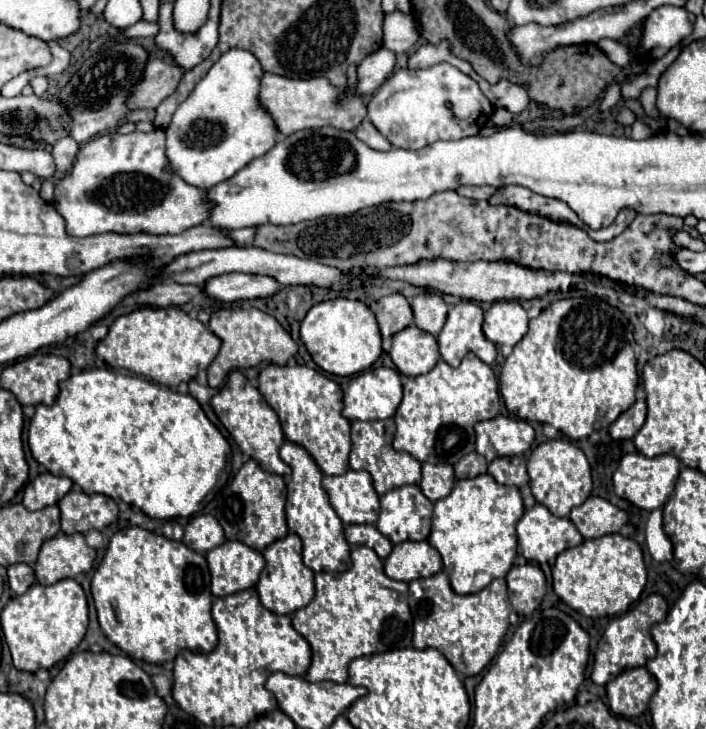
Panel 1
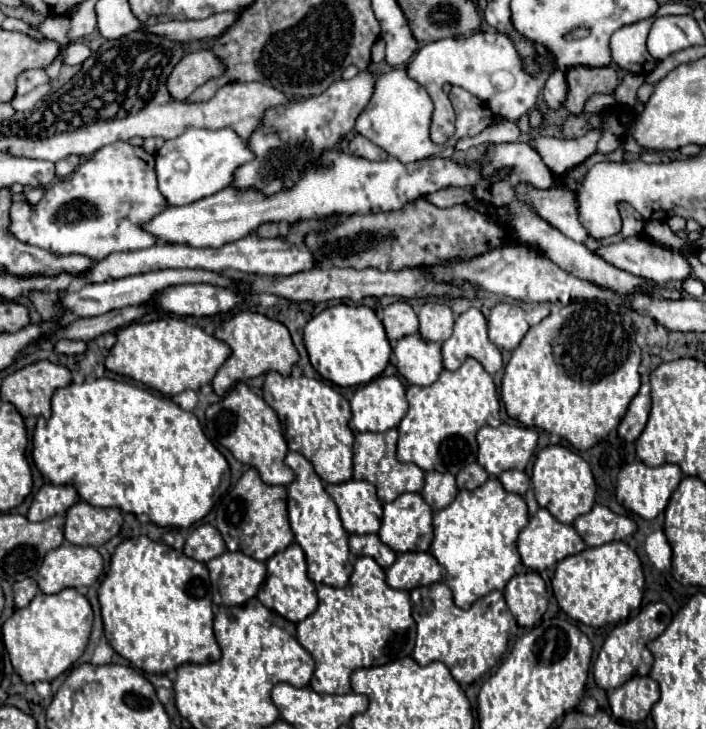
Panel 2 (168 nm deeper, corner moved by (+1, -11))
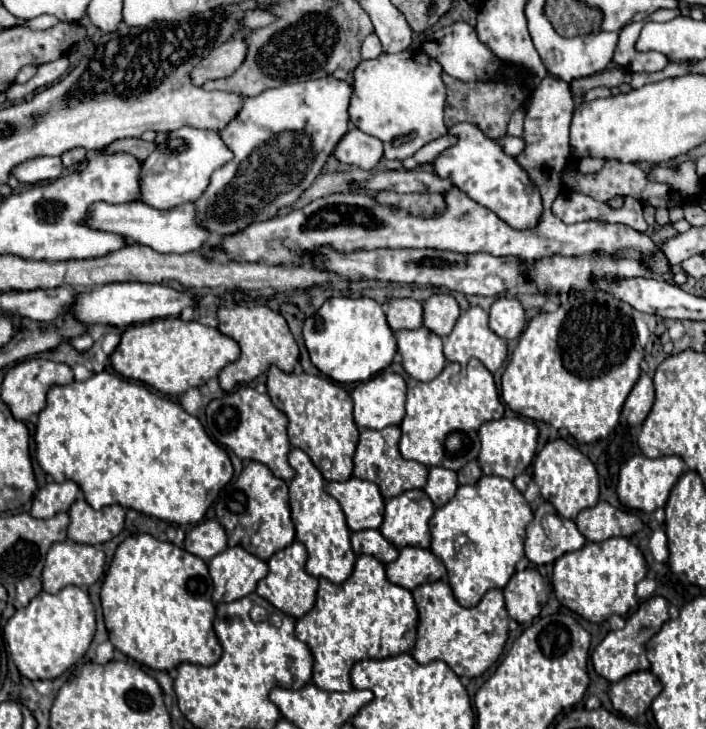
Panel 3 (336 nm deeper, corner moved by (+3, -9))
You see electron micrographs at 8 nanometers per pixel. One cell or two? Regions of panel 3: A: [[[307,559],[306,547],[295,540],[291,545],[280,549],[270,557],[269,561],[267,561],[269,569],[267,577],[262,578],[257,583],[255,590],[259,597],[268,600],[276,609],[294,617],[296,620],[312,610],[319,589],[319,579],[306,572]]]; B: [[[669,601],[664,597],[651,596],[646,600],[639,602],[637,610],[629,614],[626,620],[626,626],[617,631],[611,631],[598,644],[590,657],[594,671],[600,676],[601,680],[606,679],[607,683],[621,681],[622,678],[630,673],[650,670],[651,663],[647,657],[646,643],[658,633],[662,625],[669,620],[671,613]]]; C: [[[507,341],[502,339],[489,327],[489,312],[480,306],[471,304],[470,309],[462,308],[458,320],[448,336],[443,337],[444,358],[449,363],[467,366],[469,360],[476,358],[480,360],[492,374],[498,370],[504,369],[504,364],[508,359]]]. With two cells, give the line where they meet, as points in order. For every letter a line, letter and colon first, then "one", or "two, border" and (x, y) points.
A: one
B: one
C: one

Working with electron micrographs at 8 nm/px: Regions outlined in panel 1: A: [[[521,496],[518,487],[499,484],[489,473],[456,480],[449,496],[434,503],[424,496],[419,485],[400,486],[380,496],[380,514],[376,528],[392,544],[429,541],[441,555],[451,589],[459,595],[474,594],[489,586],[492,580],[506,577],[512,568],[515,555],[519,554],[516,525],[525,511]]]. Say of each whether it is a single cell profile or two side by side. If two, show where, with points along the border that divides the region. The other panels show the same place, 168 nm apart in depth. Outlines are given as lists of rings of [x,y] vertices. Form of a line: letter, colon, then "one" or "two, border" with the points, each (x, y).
A: two, border (434, 503), (432, 505), (427, 540)

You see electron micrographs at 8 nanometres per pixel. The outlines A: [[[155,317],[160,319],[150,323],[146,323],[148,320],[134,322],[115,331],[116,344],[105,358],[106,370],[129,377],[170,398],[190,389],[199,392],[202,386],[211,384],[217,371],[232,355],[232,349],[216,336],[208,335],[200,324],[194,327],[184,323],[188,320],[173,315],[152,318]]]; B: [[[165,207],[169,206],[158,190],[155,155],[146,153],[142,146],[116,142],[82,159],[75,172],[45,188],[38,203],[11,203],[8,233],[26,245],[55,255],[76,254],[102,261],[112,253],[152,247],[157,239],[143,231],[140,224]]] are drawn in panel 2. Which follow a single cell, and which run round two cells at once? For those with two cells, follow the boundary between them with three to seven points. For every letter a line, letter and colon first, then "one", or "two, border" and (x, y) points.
A: one
B: one

